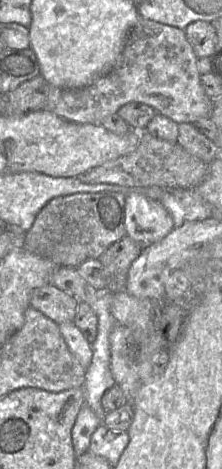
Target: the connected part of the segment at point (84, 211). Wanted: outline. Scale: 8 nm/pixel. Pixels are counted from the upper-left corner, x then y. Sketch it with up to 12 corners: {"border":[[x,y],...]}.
{"border":[[123,193],[51,199],[25,248],[57,266],[127,235]]}

